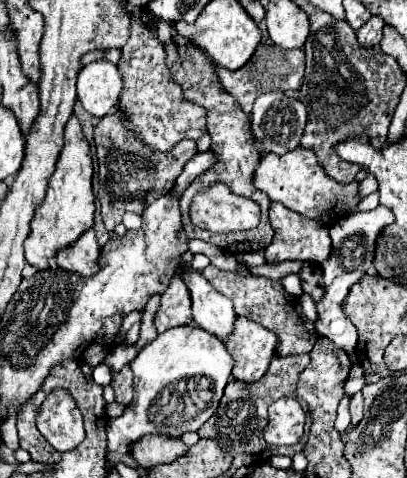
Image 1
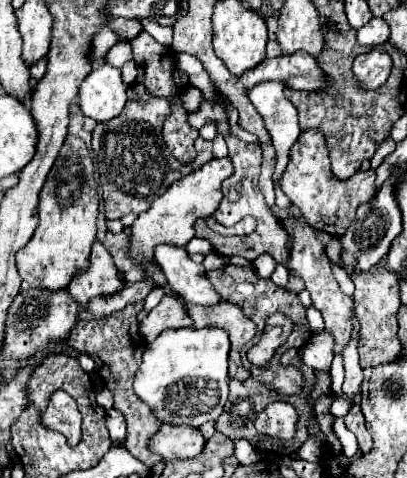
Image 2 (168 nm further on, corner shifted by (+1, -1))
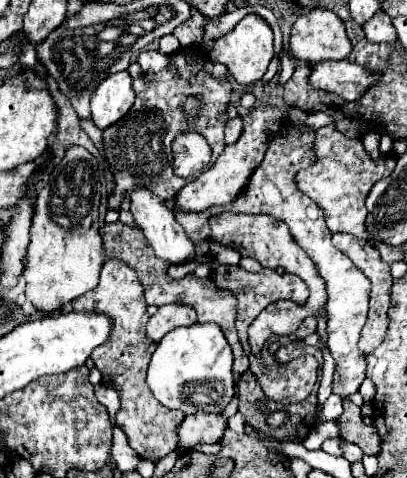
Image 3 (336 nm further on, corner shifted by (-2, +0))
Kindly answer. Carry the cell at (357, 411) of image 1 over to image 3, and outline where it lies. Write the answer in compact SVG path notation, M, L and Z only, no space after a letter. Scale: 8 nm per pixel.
M344 400L344 414L338 418L340 438L352 442L362 448L364 454L378 454L380 452L380 436L374 426L366 426L362 422L360 408L350 400Z

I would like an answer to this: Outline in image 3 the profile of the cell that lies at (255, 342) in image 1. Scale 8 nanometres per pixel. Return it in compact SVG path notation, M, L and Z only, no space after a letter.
M120 220L114 222L114 224L106 224L104 228L100 228L100 234L102 234L102 242L104 242L104 252L108 258L118 258L122 262L126 262L130 268L134 268L138 272L138 278L144 286L144 292L146 292L146 302L148 304L154 304L154 306L164 306L164 304L172 304L172 302L180 302L180 304L188 304L196 310L198 314L198 322L204 324L204 322L214 322L222 328L228 344L232 346L232 352L234 352L234 372L246 372L248 370L248 356L244 354L242 350L242 344L238 340L238 334L236 334L236 328L234 328L234 318L236 318L236 298L226 292L226 290L220 290L214 280L208 276L208 278L196 278L194 274L188 274L184 276L182 280L172 280L168 276L168 262L156 258L154 250L148 246L144 234L140 228L132 228L132 226L126 226L122 224Z

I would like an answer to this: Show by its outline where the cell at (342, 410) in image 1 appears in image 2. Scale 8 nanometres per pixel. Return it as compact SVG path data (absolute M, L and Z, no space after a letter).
M337 419L335 421L335 433L337 433L337 437L339 437L339 441L341 441L341 445L343 445L343 451L345 451L345 455L351 459L355 453L357 453L357 439L355 439L355 435L345 427L345 423L343 423L343 419Z

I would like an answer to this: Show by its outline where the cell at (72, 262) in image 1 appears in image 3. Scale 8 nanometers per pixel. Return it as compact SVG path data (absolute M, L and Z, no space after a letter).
M108 260L100 274L100 284L72 302L72 310L96 310L112 314L114 330L110 342L98 346L92 352L96 368L102 372L102 384L116 390L120 396L120 410L116 412L116 424L124 430L128 444L140 458L158 462L166 454L178 448L178 426L186 418L180 410L162 406L146 386L146 368L156 344L146 336L146 322L150 320L148 304L144 300L144 288L136 270L118 260Z

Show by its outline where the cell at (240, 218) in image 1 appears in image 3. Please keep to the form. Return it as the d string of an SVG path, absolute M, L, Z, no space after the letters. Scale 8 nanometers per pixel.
M286 128L268 146L266 158L260 164L260 168L252 174L244 196L240 194L234 202L227 205L212 206L202 212L184 212L184 210L174 210L178 224L186 230L188 238L196 242L210 240L210 224L208 220L218 216L220 212L232 211L246 214L268 214L276 220L286 222L290 228L290 234L294 236L296 244L314 260L320 276L324 276L328 284L328 350L336 360L336 370L334 370L334 382L332 382L332 392L346 398L358 392L360 384L366 378L366 358L358 348L360 332L362 326L366 324L366 314L368 314L368 294L370 294L370 282L364 278L364 274L350 262L348 256L344 256L336 246L330 242L332 232L326 226L322 210L296 188L296 174L300 170L312 166L316 162L314 154L314 132L300 132L296 128Z

